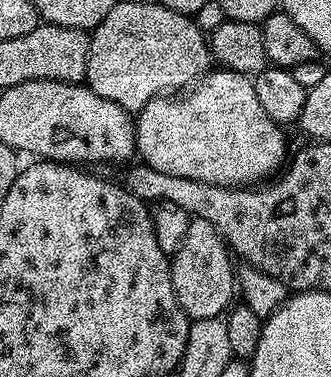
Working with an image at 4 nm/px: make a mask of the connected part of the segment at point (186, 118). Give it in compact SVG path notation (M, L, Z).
M213 68L202 74L201 77L196 79L196 81L194 81L192 85L190 85L184 92L178 94L181 94L178 96L178 98L169 98L173 96L158 96L153 98L136 115L136 153L139 155L139 158L141 154L140 161L144 163L144 165L149 166L152 169L157 169L161 173L167 173L167 175L173 177L186 177L187 180L202 181L205 184L215 184L216 186L236 186L238 188L252 187L254 184L268 179L274 172L282 169L283 163L287 158L287 153L285 154L285 138L283 135L281 135L282 127L278 125L278 123L272 122L268 116L263 114L263 106L259 104L259 100L255 96L253 83L248 77L246 77L246 75L237 74L234 70Z

